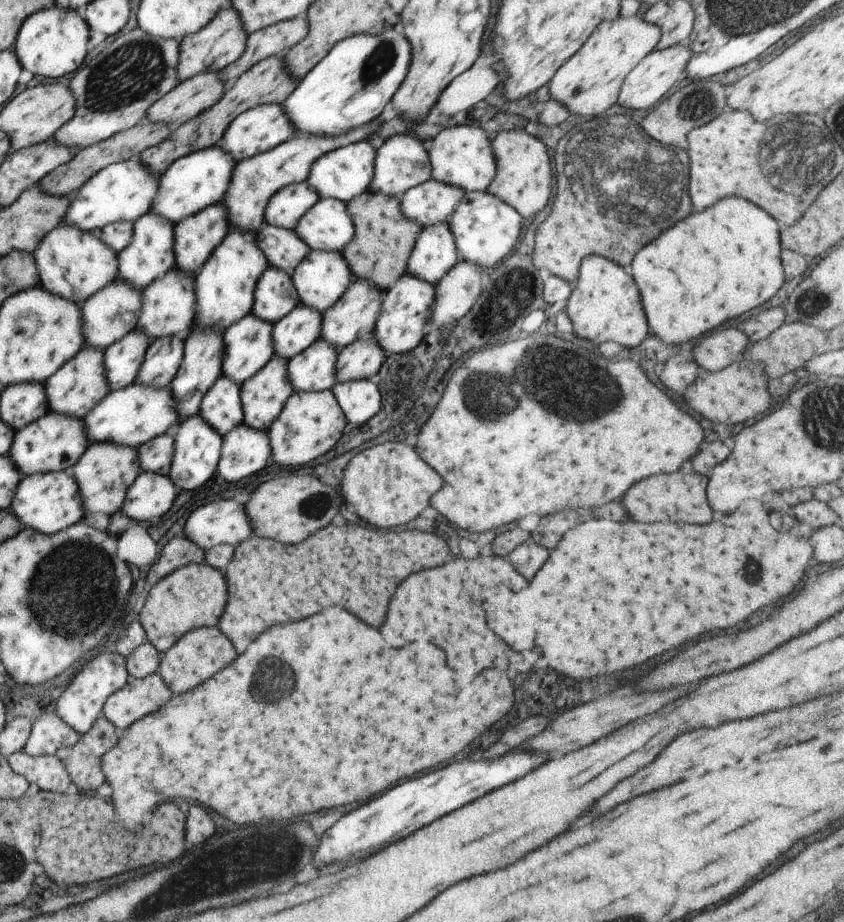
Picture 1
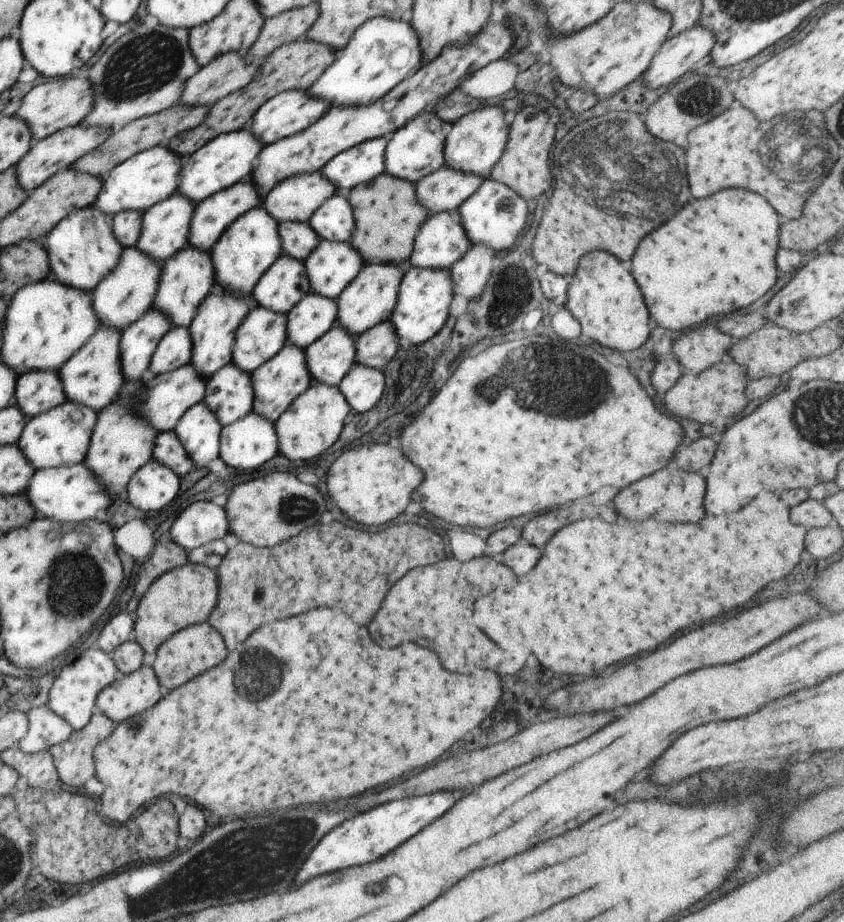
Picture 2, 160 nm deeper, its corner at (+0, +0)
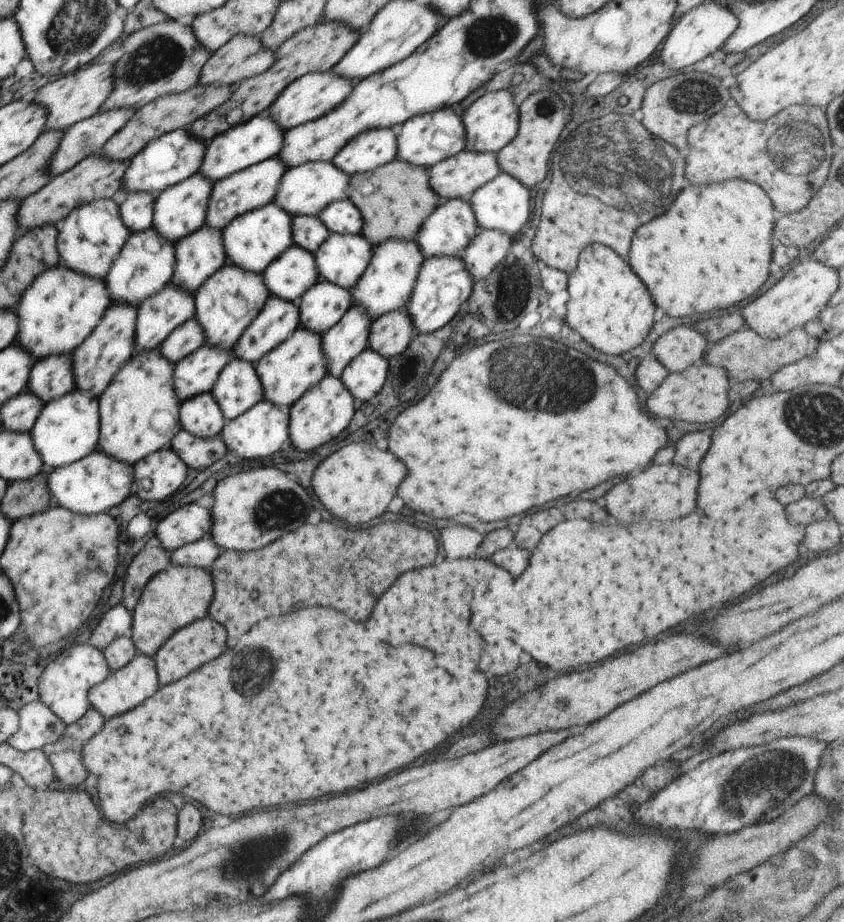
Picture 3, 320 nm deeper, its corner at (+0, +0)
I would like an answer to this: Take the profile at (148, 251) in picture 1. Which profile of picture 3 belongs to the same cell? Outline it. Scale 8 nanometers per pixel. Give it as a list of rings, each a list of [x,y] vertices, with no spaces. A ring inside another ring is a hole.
[[[197,173],[155,196],[152,228],[156,230],[156,234],[164,236],[164,240],[176,245],[180,240],[192,235],[192,232],[200,230],[205,225],[213,186],[210,180],[204,180],[204,176]]]

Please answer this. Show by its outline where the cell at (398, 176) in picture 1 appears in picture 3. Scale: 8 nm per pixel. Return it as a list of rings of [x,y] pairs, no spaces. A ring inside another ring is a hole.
[[[452,107],[436,110],[435,112],[417,115],[397,127],[396,159],[410,162],[412,166],[420,166],[429,170],[436,164],[464,151],[466,130],[462,122],[462,109]]]

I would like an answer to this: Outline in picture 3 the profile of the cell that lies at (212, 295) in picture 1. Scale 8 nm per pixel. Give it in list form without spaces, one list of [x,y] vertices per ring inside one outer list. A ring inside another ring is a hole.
[[[273,201],[232,220],[232,223],[222,230],[224,254],[228,262],[234,264],[236,268],[242,268],[244,272],[263,274],[278,256],[291,245],[295,245],[291,228],[292,218]]]

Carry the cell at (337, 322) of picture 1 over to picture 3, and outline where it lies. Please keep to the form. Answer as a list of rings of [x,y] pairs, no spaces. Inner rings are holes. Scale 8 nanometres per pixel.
[[[386,240],[374,248],[368,268],[351,289],[353,304],[362,308],[373,321],[388,312],[402,309],[409,302],[424,260],[415,241]]]

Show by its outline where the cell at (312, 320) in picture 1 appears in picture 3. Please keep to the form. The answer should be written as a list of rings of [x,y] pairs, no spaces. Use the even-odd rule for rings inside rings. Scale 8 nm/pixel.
[[[319,279],[298,301],[300,326],[322,335],[333,328],[352,305],[351,291]]]

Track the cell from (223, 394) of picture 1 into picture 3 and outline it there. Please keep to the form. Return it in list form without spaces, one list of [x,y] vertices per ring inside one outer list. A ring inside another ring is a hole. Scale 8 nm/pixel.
[[[233,359],[220,370],[211,394],[227,421],[233,420],[263,400],[256,364]]]

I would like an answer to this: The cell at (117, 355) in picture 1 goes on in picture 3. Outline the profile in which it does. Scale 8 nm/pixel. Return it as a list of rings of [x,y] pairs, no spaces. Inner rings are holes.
[[[169,283],[158,294],[140,303],[137,308],[136,328],[134,328],[135,352],[159,349],[174,328],[177,328],[186,320],[194,318],[196,310],[193,296],[188,290],[176,288],[174,284]]]

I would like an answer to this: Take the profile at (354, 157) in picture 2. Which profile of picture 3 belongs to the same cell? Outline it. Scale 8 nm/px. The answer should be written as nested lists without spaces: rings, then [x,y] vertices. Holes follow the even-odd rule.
[[[372,128],[353,137],[331,162],[348,176],[371,173],[396,159],[396,136],[395,128]]]

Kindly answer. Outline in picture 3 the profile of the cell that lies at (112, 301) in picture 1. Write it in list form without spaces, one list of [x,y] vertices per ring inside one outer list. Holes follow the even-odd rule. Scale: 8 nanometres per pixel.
[[[152,227],[146,232],[131,234],[108,275],[103,279],[111,302],[138,307],[144,300],[158,294],[166,284],[171,283],[176,266],[174,248],[175,244],[164,240],[164,236],[158,236]]]

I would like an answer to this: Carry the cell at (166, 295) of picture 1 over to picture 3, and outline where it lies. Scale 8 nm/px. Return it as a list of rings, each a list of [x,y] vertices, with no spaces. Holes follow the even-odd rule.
[[[206,225],[180,240],[174,252],[176,266],[171,283],[193,295],[228,262],[224,254],[222,231]]]

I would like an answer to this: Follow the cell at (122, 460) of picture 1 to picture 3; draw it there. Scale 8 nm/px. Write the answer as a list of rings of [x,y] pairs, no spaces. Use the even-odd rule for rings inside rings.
[[[159,349],[137,352],[124,364],[98,399],[98,452],[104,452],[106,456],[112,456],[112,460],[120,460],[134,467],[146,456],[162,448],[171,448],[172,438],[181,430],[181,404],[172,386],[174,366],[170,360],[164,360]]]

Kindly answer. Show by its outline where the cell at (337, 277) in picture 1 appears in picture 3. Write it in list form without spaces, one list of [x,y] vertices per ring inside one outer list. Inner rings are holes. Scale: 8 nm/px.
[[[361,233],[354,236],[350,236],[350,234],[331,234],[314,254],[319,279],[324,279],[340,286],[340,288],[351,291],[368,268],[373,250],[372,244]]]

